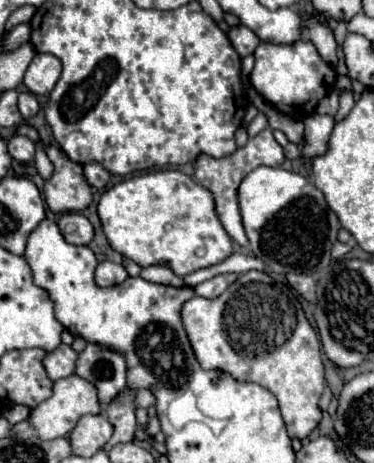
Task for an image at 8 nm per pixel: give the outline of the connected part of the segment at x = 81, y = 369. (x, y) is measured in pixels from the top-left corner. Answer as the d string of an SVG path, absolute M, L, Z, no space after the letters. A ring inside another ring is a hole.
M87 343L75 363L75 375L95 385L103 407L125 391L125 371L125 357L93 343Z

